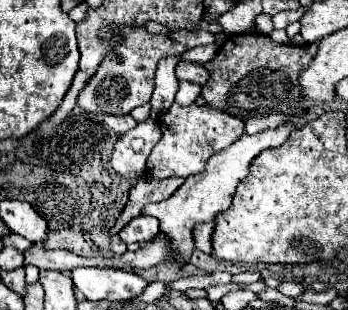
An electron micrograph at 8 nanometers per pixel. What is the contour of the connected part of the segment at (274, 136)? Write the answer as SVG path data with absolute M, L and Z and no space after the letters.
M282 122L278 128L274 130L264 130L260 134L242 134L236 142L232 142L228 148L220 150L218 154L214 154L204 172L188 176L186 182L164 202L158 204L148 204L144 206L144 214L154 216L160 222L160 230L164 230L164 234L168 234L170 242L172 242L172 250L176 250L176 258L188 258L194 250L194 240L192 240L192 228L198 222L208 222L212 220L220 210L226 210L230 206L230 194L236 190L238 182L248 174L248 166L250 162L264 150L268 148L278 148L282 146L292 130L298 130L300 126L296 126L294 122Z

